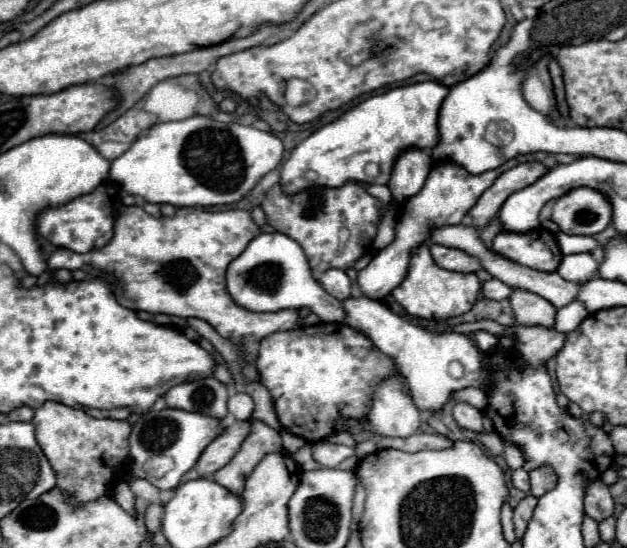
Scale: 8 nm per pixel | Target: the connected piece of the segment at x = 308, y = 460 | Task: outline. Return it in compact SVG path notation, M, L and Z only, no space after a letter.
M305 444L305 446L301 446L295 454L291 454L291 458L295 460L295 464L299 464L301 468L305 468L305 464L307 464L307 470L313 470L313 468L321 468L313 458L311 458L311 446L309 444Z

